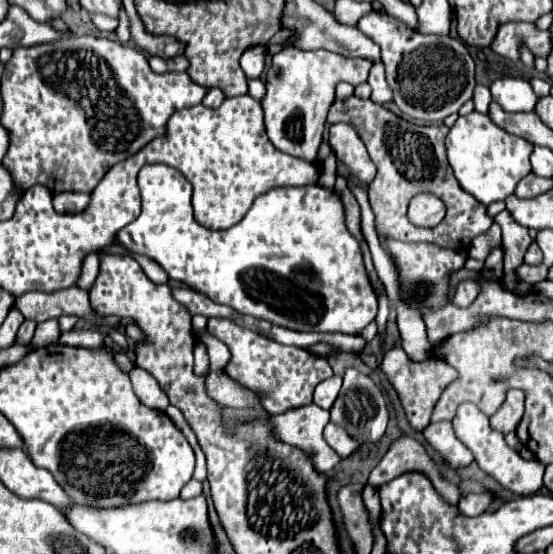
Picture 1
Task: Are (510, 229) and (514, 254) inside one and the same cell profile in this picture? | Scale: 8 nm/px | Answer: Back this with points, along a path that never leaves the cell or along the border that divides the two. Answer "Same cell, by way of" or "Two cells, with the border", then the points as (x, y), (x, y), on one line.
Same cell, by way of (510, 242)

